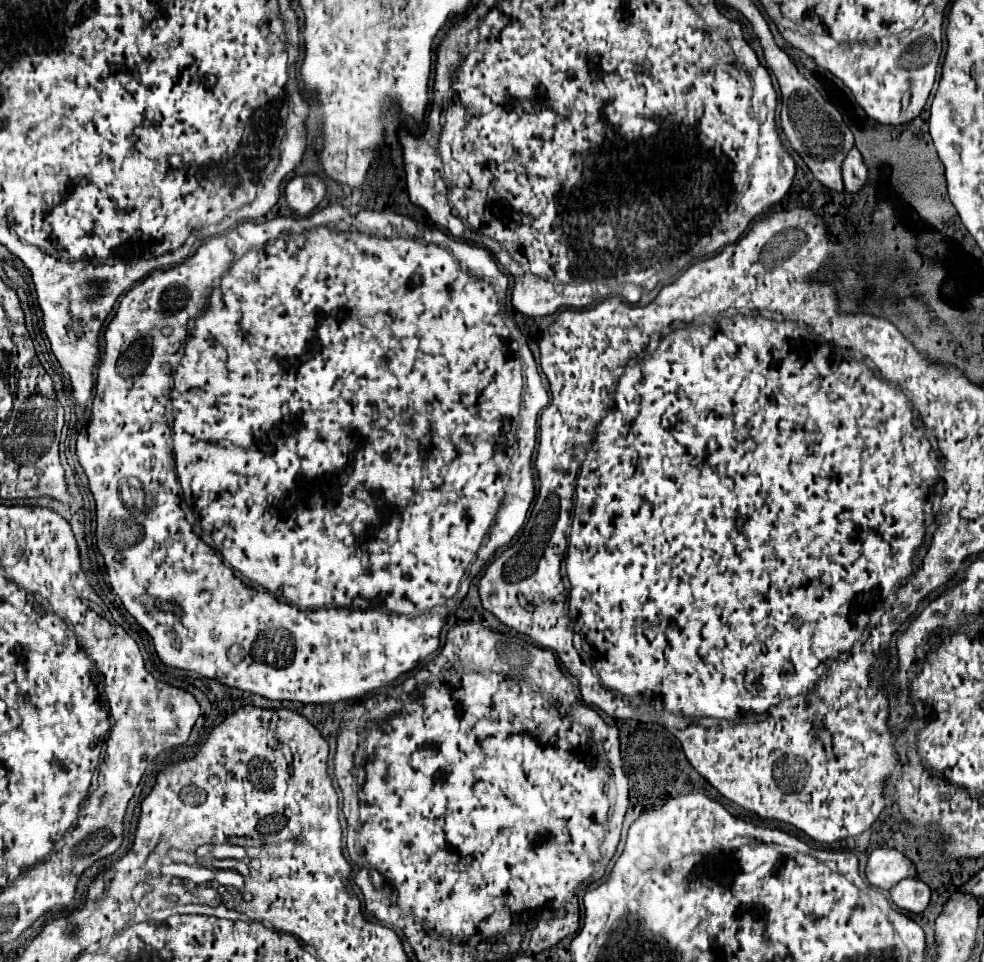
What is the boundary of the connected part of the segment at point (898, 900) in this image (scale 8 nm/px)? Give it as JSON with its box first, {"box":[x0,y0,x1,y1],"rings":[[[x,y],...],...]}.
{"box":[889,878,931,914],"rings":[[[917,878],[901,880],[895,888],[891,888],[889,894],[891,894],[891,900],[901,910],[913,912],[913,914],[921,914],[929,906],[929,898],[931,898],[929,886]]]}

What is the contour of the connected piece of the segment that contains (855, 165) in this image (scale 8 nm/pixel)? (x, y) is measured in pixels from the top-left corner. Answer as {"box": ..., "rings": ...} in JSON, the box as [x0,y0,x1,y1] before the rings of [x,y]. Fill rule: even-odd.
{"box":[843,148,869,192],"rings":[[[853,148],[847,154],[845,162],[843,162],[843,182],[845,182],[845,190],[847,192],[859,192],[865,186],[867,178],[869,178],[869,170],[867,170],[867,166],[863,162],[863,156],[859,154],[857,148]]]}

